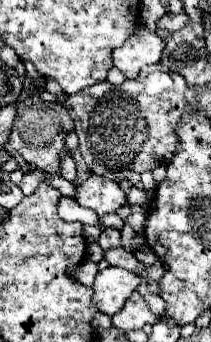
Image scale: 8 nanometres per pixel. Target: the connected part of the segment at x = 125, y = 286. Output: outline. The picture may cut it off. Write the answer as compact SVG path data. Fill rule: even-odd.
M108 266L106 270L100 270L94 282L94 306L104 314L114 316L122 310L124 302L140 286L140 282L142 280L136 274L122 268Z

